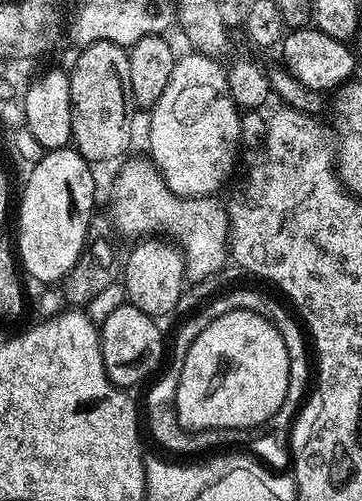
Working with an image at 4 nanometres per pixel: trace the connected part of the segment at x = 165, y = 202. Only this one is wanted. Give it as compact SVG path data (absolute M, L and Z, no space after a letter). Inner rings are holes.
M151 161L128 162L119 167L117 199L110 205L110 212L121 235L171 236L184 255L184 273L187 281L200 282L216 274L229 257L228 211L215 201L215 197L182 198L165 184L163 176ZM168 234L173 234L168 235Z

